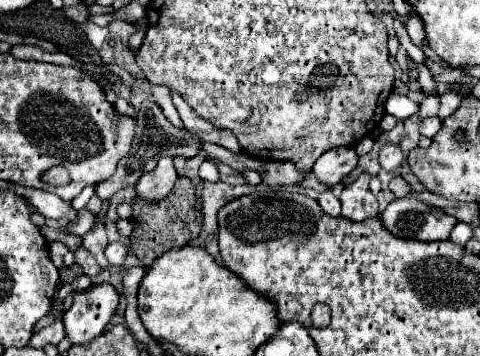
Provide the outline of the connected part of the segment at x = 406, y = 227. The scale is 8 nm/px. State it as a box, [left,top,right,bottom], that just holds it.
[380,199,456,241]

